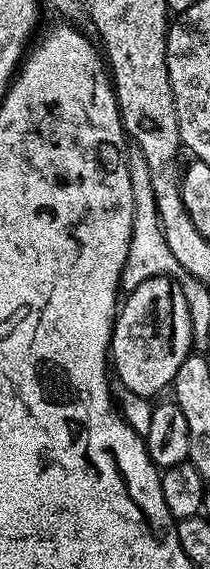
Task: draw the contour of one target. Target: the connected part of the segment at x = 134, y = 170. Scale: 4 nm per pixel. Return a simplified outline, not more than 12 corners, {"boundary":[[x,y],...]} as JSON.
{"boundary":[[131,147],[132,238],[123,289],[183,275],[156,214],[148,162]]}

